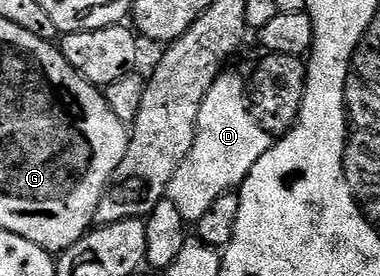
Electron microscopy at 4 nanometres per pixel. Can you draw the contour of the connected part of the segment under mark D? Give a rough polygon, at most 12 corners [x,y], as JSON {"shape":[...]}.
{"shape":[[246,82],[206,92],[167,201],[195,224],[274,145]]}

